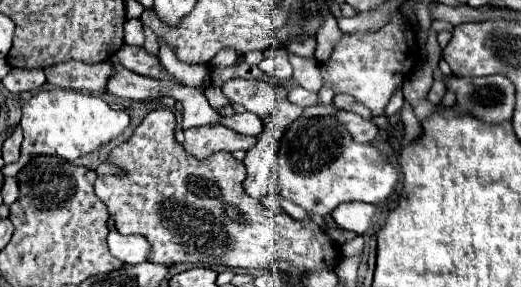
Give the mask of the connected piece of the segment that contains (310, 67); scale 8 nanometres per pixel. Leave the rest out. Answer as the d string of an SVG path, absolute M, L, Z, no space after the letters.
M287 52L289 56L289 62L293 64L293 76L295 80L305 88L305 90L311 90L311 92L319 92L319 88L323 86L321 78L319 78L319 62L317 60L305 60L297 54L291 54Z

